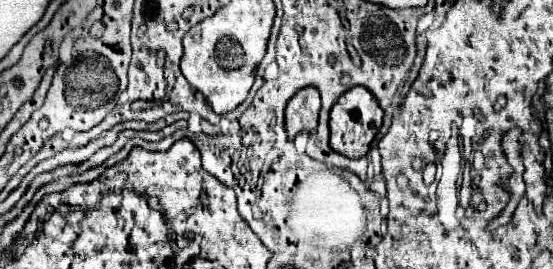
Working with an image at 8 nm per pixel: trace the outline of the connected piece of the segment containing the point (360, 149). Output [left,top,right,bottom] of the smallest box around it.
[330,86,382,158]

